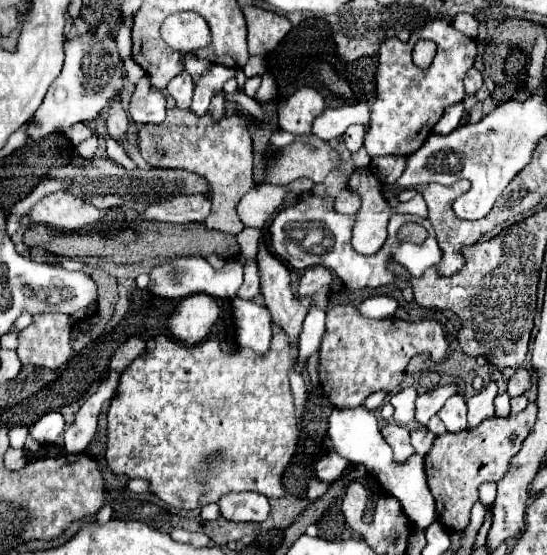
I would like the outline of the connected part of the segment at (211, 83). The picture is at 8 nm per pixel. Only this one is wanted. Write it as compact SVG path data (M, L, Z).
M211 65L209 69L205 69L201 79L195 83L191 111L195 115L205 115L213 95L217 91L221 91L223 83L231 77L235 77L235 69L229 69L229 67L223 67L223 65Z

